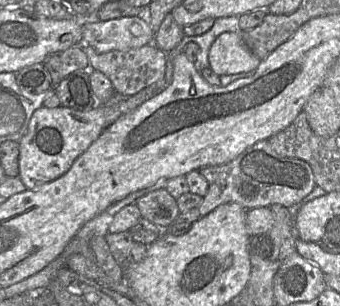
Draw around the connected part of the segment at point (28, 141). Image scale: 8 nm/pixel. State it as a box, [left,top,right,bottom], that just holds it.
[19,80,164,189]

